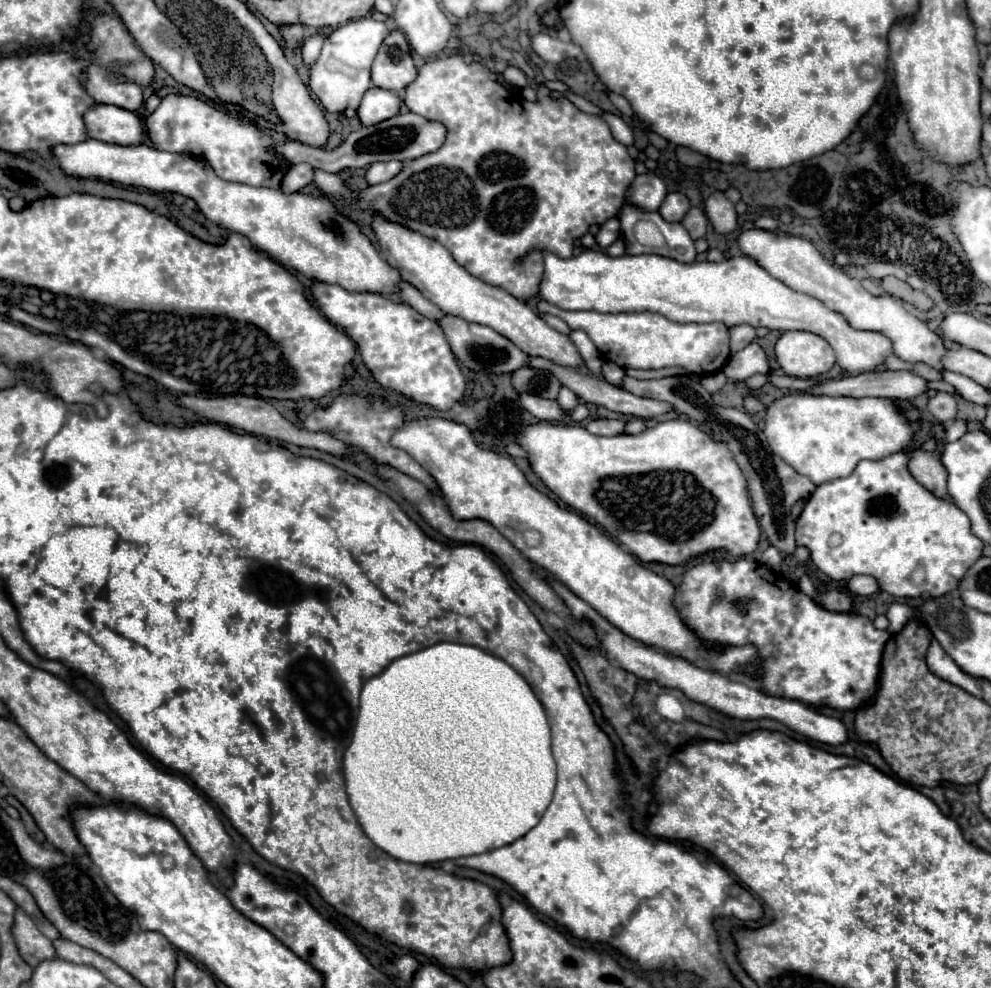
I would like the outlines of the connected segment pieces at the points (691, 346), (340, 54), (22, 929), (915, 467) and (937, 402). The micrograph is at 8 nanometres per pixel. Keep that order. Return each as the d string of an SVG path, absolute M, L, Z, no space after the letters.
M546 300L538 302L540 314L554 314L572 330L584 330L590 340L596 344L600 354L606 360L616 362L618 366L632 366L642 370L658 370L668 366L682 366L692 374L704 376L716 370L722 370L730 358L728 346L728 326L722 322L714 324L678 324L668 318L662 318L656 312L620 312L620 314L602 314L602 312L568 312Z
M360 18L338 26L324 40L322 54L310 70L310 90L328 112L344 112L346 108L358 108L364 92L372 86L370 66L388 32L390 30L384 22L378 22L374 18Z
M16 910L14 924L12 924L12 934L18 946L20 956L36 968L42 960L50 960L56 956L56 950L52 948L52 942L36 928L36 924L24 914L24 910Z
M922 448L910 450L908 452L908 472L916 478L918 484L922 484L934 496L950 500L948 490L946 490L948 474L944 472L944 466L940 464L936 454L922 450Z
M938 392L934 398L930 398L928 408L938 422L948 424L956 418L956 410L958 410L956 408L956 396L948 394L948 392Z

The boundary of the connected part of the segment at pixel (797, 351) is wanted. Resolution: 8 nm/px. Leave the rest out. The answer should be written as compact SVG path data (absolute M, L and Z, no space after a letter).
M802 330L784 332L778 338L774 352L780 368L788 376L796 376L796 378L822 376L836 362L834 350L824 338Z

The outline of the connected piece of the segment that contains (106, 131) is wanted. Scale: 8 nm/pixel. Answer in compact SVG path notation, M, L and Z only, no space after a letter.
M94 104L84 112L88 138L110 144L140 144L144 140L142 120L124 108L112 104Z

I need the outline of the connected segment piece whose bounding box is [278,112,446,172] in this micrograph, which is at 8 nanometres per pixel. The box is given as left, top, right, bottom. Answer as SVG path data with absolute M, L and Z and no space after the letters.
M406 112L406 114L392 116L380 124L362 126L362 128L354 130L340 146L336 146L332 150L306 146L302 142L286 142L278 150L290 164L308 162L314 168L324 170L324 172L340 172L344 168L366 168L366 166L380 162L380 160L400 160L400 162L414 160L424 154L436 152L444 144L444 140L446 140L446 126L444 124L426 120L424 116L414 114L414 112Z

